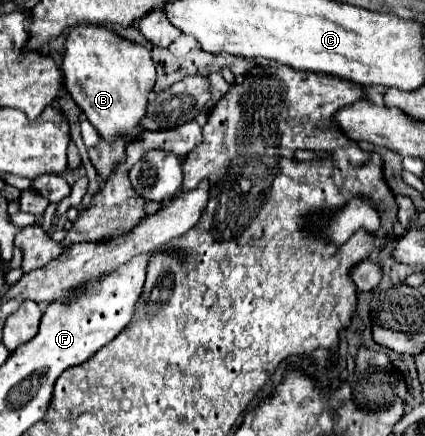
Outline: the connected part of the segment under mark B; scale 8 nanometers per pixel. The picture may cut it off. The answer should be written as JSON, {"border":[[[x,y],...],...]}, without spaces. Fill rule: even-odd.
{"border":[[[75,27],[65,43],[61,69],[67,91],[101,139],[107,143],[113,143],[117,137],[127,143],[129,139],[141,139],[141,133],[145,131],[141,127],[141,119],[147,113],[147,97],[153,91],[157,77],[149,49],[119,37],[105,27]]]}

